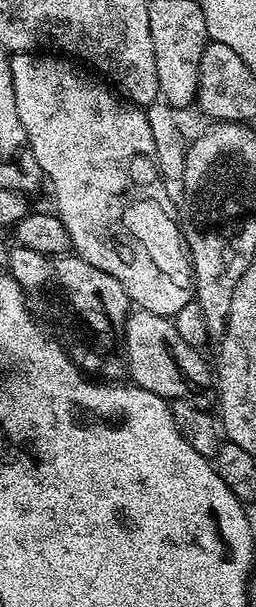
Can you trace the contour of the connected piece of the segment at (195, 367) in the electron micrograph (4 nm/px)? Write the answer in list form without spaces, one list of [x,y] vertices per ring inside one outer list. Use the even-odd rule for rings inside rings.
[[[133,308],[122,330],[124,349],[128,352],[128,373],[131,384],[165,399],[196,399],[214,381],[214,373],[204,362],[204,353],[190,347],[178,335],[173,318],[154,315],[145,309]]]

